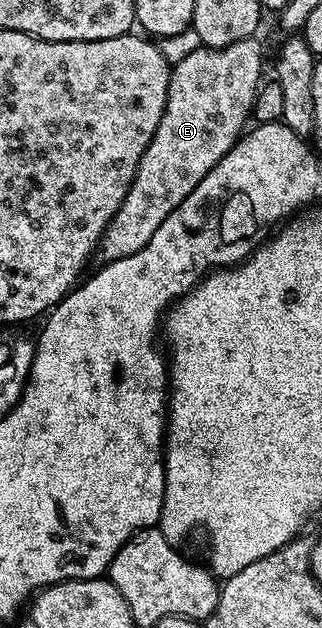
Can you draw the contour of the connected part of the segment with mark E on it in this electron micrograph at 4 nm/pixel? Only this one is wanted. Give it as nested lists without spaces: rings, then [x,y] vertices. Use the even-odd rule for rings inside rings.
[[[250,37],[226,47],[197,45],[178,63],[172,64],[169,72],[169,88],[165,102],[165,116],[159,121],[151,141],[145,146],[143,157],[135,169],[135,177],[127,189],[127,197],[119,205],[115,217],[101,234],[100,258],[106,263],[139,253],[151,241],[155,229],[167,221],[167,217],[207,177],[207,173],[237,144],[246,130],[245,118],[249,119],[256,101],[257,92],[263,83],[261,77],[261,47],[256,38]]]

